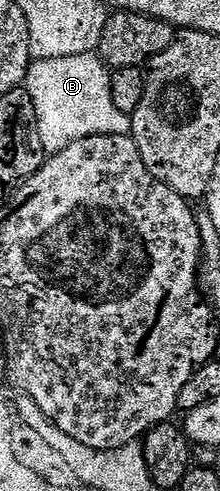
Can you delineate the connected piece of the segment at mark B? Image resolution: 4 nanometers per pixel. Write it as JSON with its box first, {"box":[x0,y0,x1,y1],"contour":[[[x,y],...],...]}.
{"box":[24,53,130,156],"contour":[[[97,53],[31,62],[24,86],[28,97],[32,97],[32,105],[36,105],[40,145],[44,145],[47,156],[60,153],[60,149],[68,149],[68,145],[84,137],[130,135],[130,116],[120,113],[112,102],[110,72],[111,68]]]}

